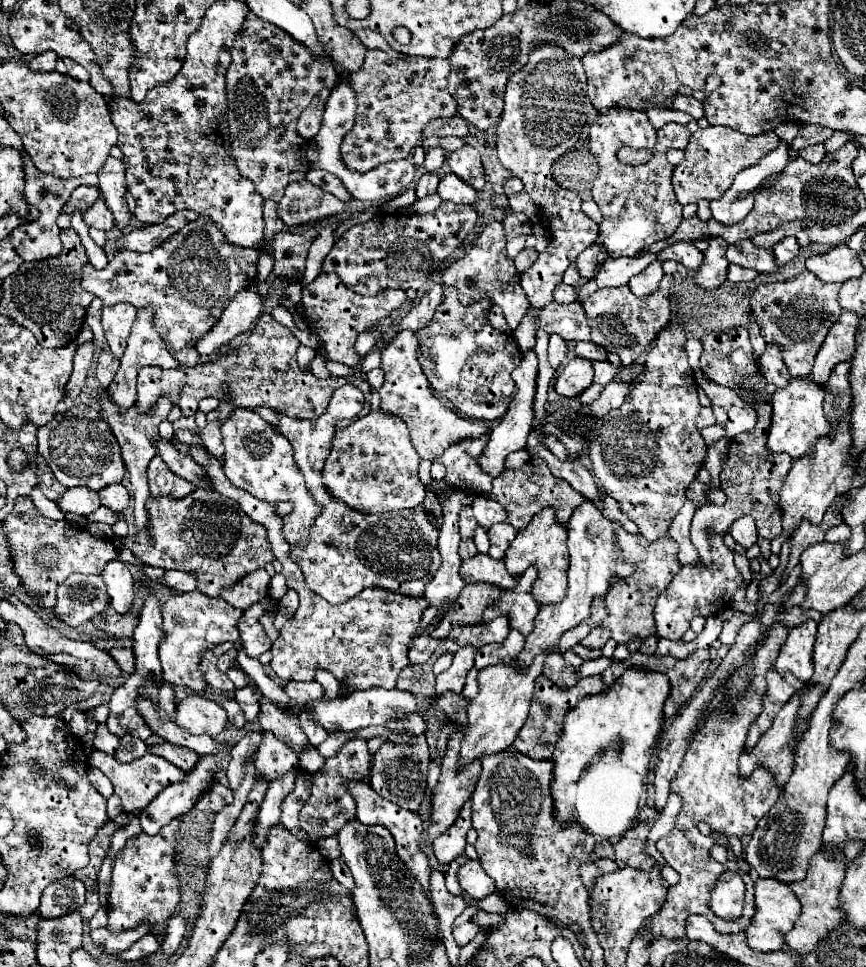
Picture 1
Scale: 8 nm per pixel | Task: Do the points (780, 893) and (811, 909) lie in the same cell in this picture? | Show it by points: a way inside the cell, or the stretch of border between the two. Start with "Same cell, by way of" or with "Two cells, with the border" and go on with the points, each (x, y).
Two cells, with the border (784, 949), (786, 935), (794, 928), (794, 923), (798, 920), (801, 913), (801, 903), (790, 889), (790, 886)

